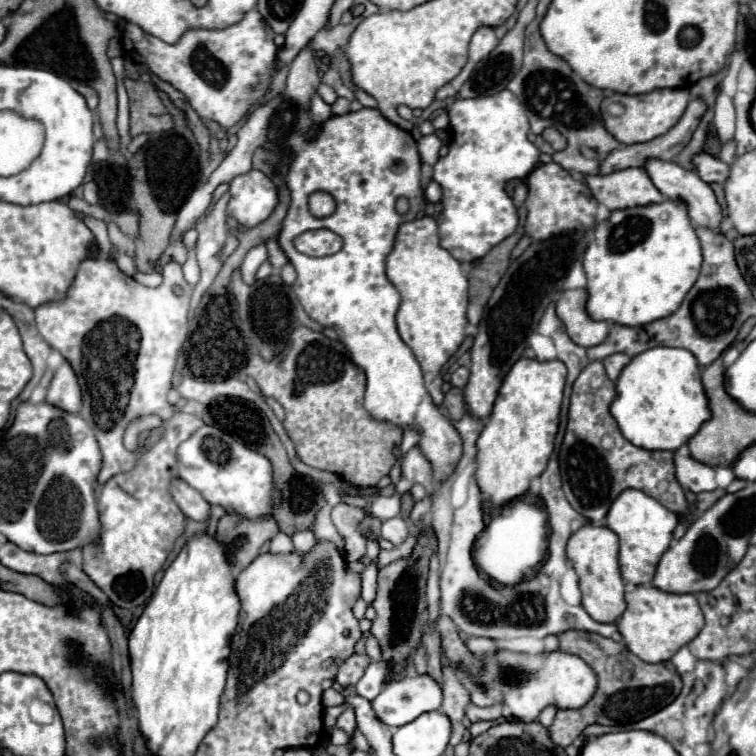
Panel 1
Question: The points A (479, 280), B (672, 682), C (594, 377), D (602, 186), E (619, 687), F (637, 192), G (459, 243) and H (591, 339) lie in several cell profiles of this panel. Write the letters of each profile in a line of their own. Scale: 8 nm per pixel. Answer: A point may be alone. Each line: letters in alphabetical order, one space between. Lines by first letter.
A
B E
C
D F
G
H

